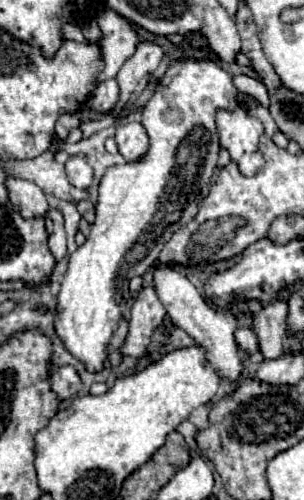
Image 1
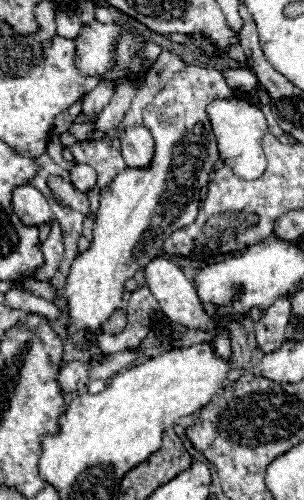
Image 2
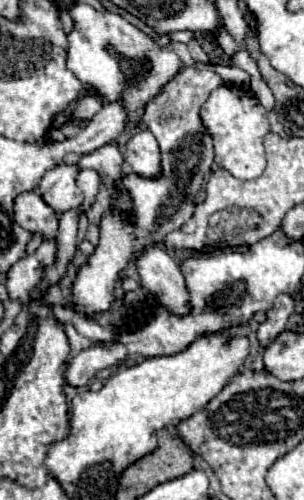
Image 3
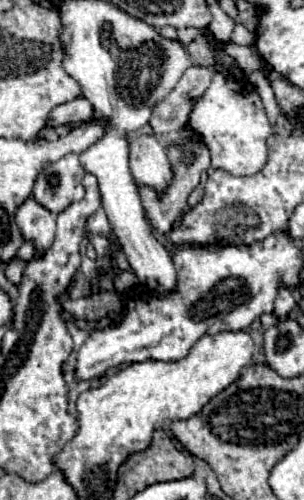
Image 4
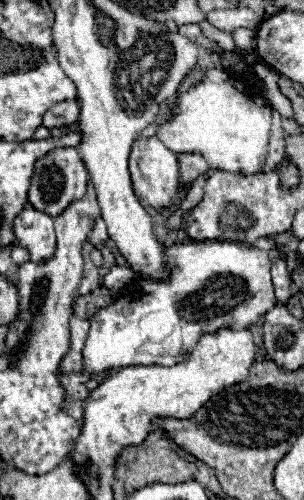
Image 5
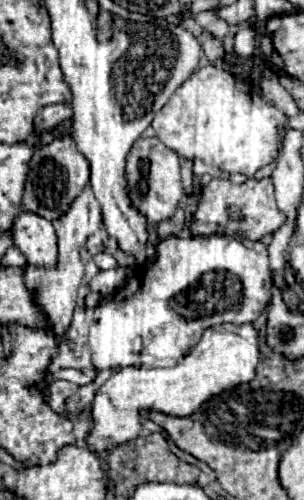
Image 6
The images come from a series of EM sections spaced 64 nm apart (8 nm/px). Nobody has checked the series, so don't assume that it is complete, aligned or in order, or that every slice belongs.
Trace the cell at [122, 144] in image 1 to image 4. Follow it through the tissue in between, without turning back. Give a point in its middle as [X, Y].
[150, 165]

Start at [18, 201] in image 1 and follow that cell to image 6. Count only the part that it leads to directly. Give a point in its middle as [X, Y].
[34, 236]

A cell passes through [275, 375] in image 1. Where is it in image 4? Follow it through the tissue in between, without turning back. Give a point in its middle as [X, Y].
[290, 350]

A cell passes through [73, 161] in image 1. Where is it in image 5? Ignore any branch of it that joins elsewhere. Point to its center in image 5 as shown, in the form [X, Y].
[12, 404]

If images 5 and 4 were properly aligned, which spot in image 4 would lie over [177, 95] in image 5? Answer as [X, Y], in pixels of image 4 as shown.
[177, 95]

